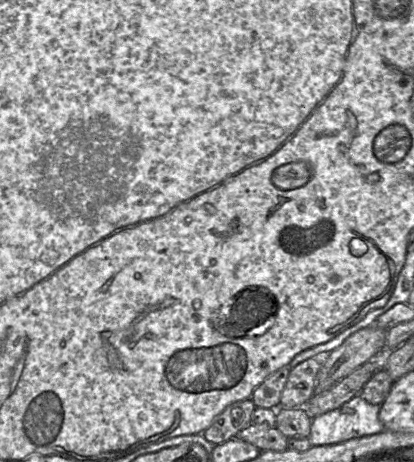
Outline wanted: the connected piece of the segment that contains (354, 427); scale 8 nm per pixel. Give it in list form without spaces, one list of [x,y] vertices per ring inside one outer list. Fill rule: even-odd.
[[[357,394],[339,408],[312,418],[310,443],[312,446],[330,445],[379,433],[385,430],[378,417],[379,410],[380,405],[370,404]]]

